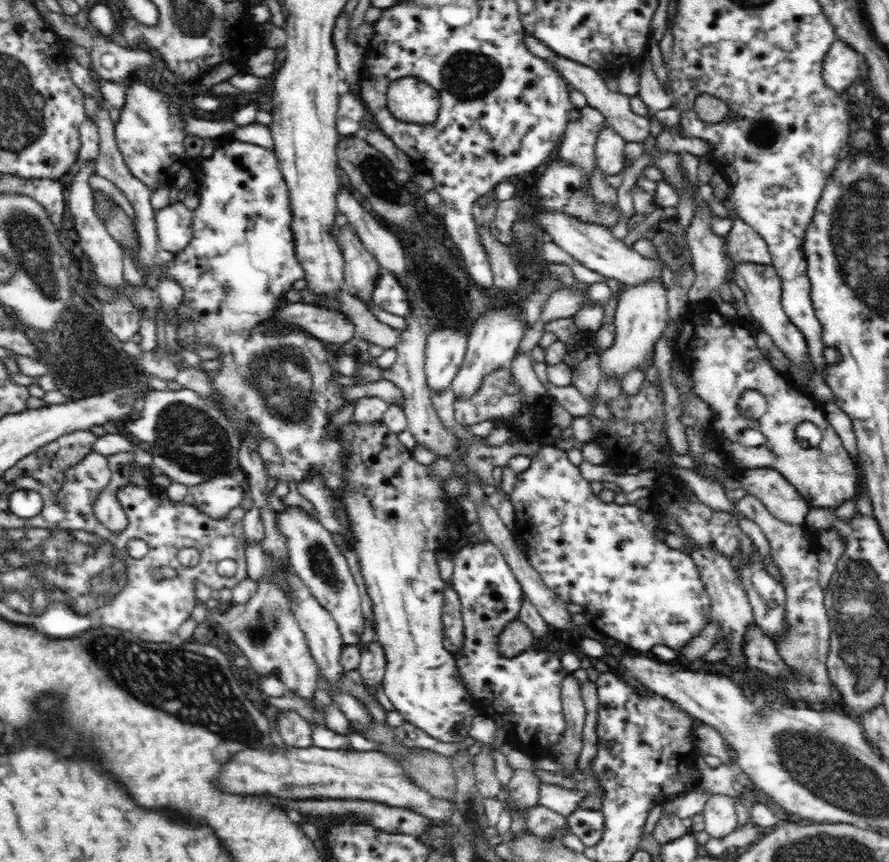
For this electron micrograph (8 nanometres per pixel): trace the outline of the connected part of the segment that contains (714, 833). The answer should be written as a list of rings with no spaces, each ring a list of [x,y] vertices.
[[[712,796],[701,814],[710,839],[723,839],[737,829],[735,798]]]

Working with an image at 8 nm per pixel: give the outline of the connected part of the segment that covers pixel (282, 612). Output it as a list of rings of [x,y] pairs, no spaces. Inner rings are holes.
[[[272,580],[256,581],[258,592],[246,603],[232,604],[226,607],[224,614],[218,614],[214,620],[227,636],[244,652],[250,668],[263,676],[276,676],[284,683],[288,693],[300,697],[314,711],[318,711],[324,719],[324,726],[328,730],[347,737],[352,734],[348,728],[348,719],[338,708],[332,705],[315,704],[313,698],[318,690],[317,674],[318,667],[311,655],[305,634],[302,632],[286,590],[280,584],[273,584]]]

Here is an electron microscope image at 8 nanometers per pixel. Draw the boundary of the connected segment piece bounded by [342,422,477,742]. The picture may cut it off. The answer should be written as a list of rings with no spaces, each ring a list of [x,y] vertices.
[[[350,422],[350,424],[344,424],[342,426],[342,436],[344,436],[344,442],[346,442],[346,450],[348,450],[348,455],[350,455],[345,467],[347,468],[347,478],[349,478],[349,484],[353,488],[344,498],[343,503],[345,504],[345,511],[349,516],[351,522],[351,531],[353,532],[353,550],[356,550],[357,560],[359,561],[359,568],[361,568],[361,574],[364,578],[366,588],[368,589],[368,594],[372,599],[373,612],[376,620],[376,640],[379,642],[381,647],[384,649],[385,657],[387,658],[387,663],[385,666],[385,675],[382,682],[382,688],[385,694],[390,699],[390,702],[394,704],[394,708],[408,720],[412,722],[414,726],[422,728],[424,732],[428,732],[432,738],[440,740],[440,742],[462,742],[466,736],[469,736],[470,726],[472,724],[472,718],[476,716],[476,707],[470,701],[469,690],[462,686],[461,677],[458,676],[457,662],[454,657],[454,653],[450,652],[446,644],[443,642],[443,614],[442,614],[442,604],[443,604],[443,591],[445,588],[445,582],[438,574],[438,550],[442,548],[440,538],[444,536],[444,524],[446,522],[452,522],[458,520],[458,502],[456,498],[464,492],[464,482],[460,478],[454,478],[444,486],[440,488],[432,478],[428,478],[428,468],[422,466],[422,463],[416,462],[412,458],[410,450],[406,450],[398,440],[398,436],[394,432],[388,430],[388,427],[380,422],[376,424],[364,424],[364,422]]]

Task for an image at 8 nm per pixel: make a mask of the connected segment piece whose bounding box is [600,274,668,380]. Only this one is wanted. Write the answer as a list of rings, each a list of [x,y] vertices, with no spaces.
[[[661,274],[654,280],[644,281],[642,284],[628,286],[626,292],[620,295],[614,326],[616,326],[616,342],[610,350],[600,356],[602,372],[620,380],[630,370],[642,365],[652,354],[660,334],[667,329],[668,296],[667,288],[663,285]]]

